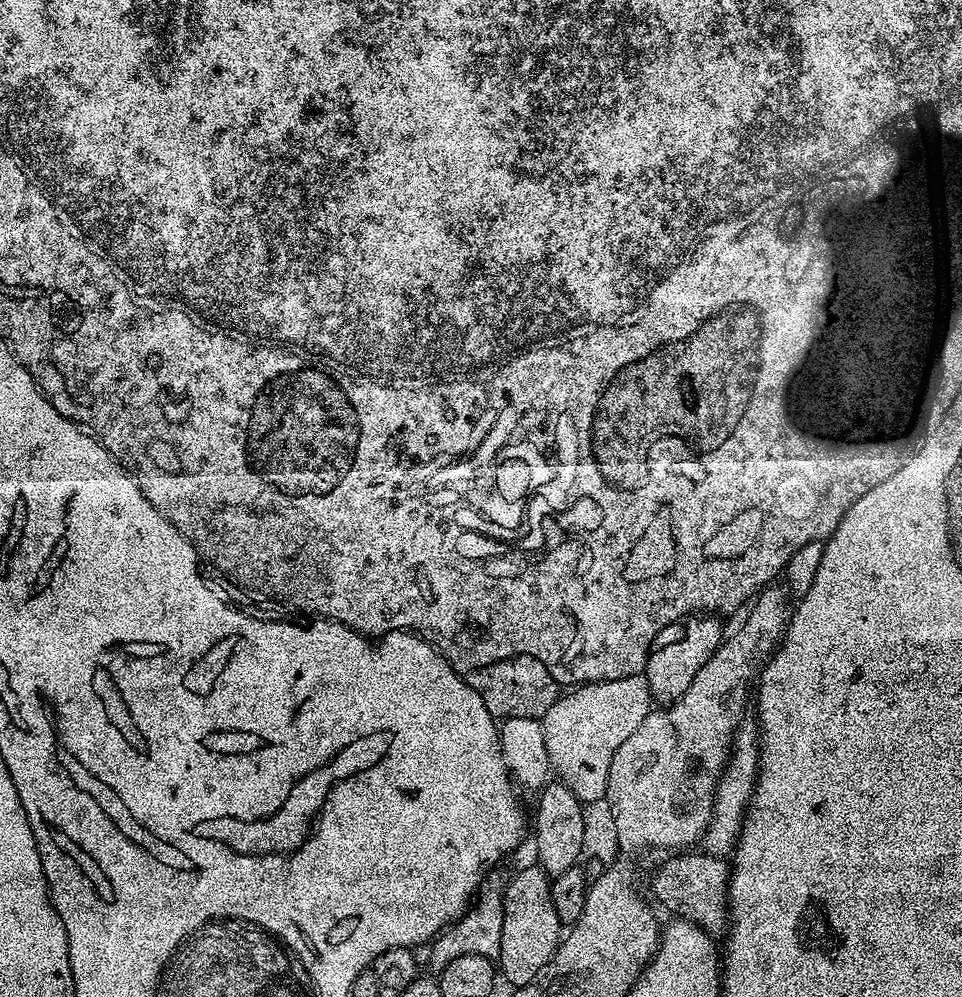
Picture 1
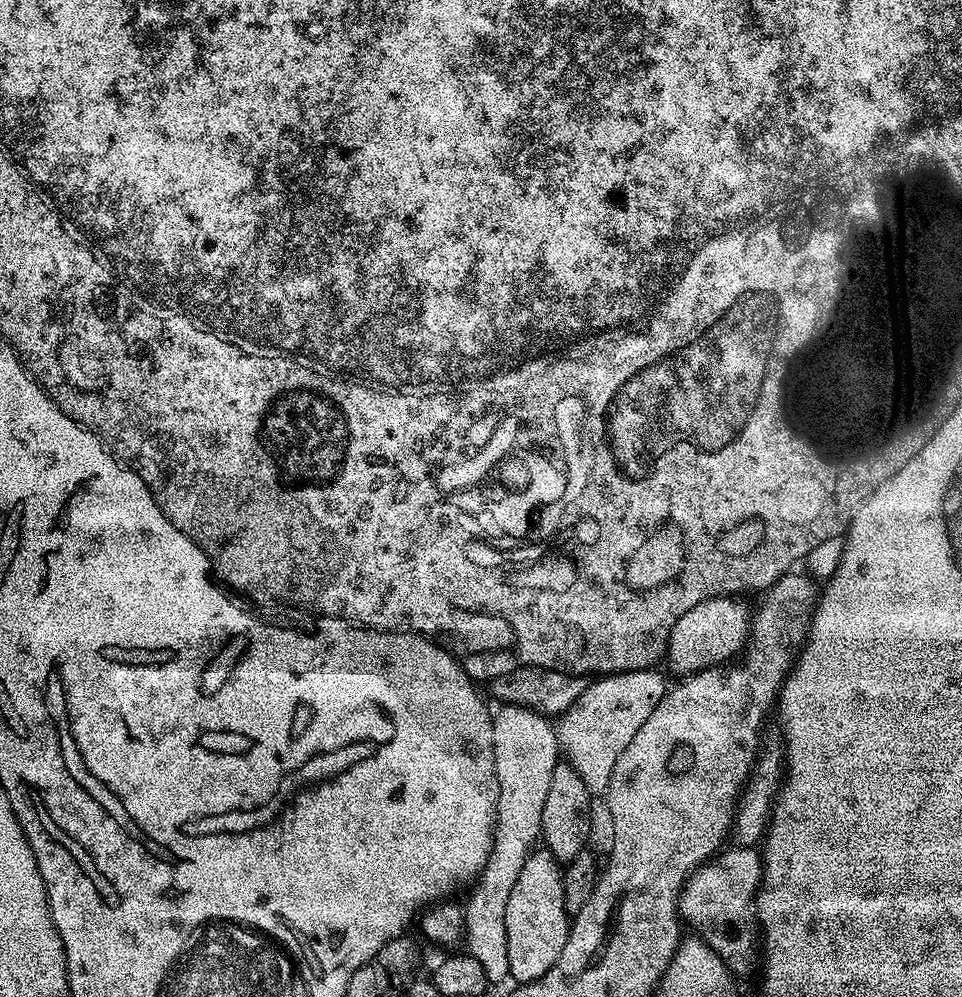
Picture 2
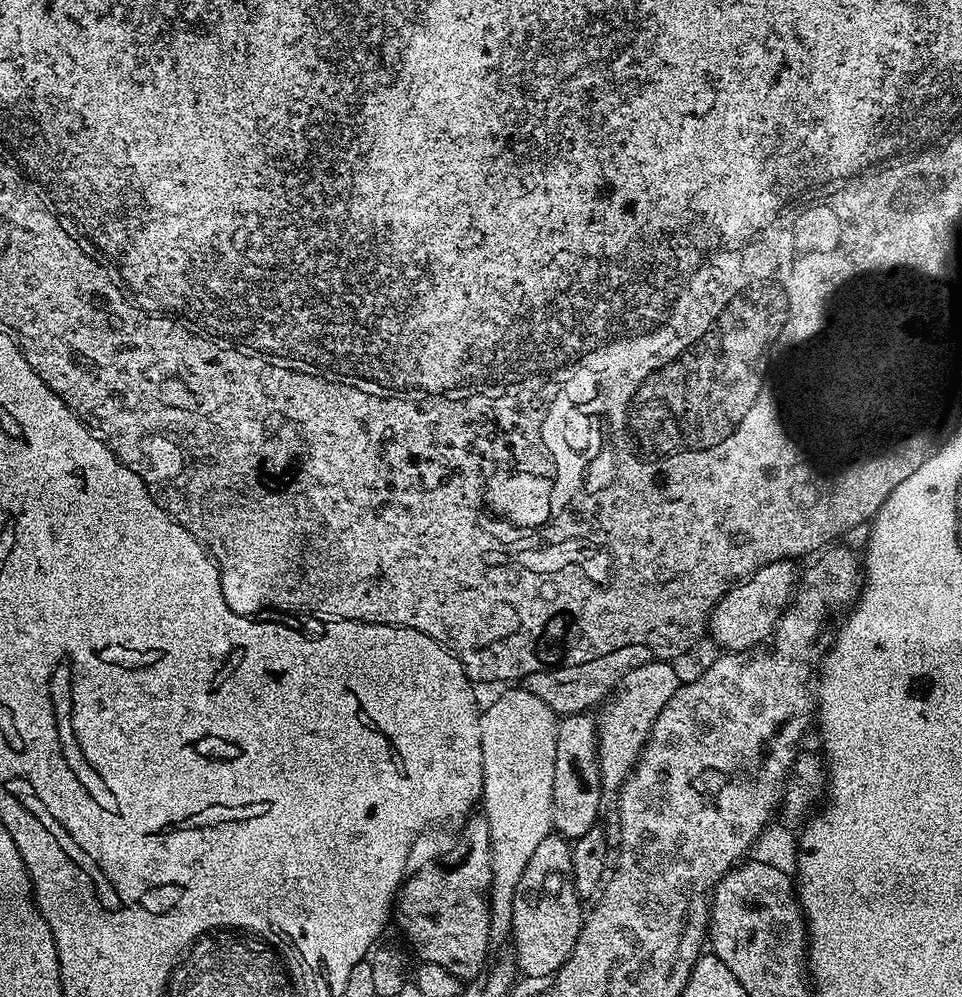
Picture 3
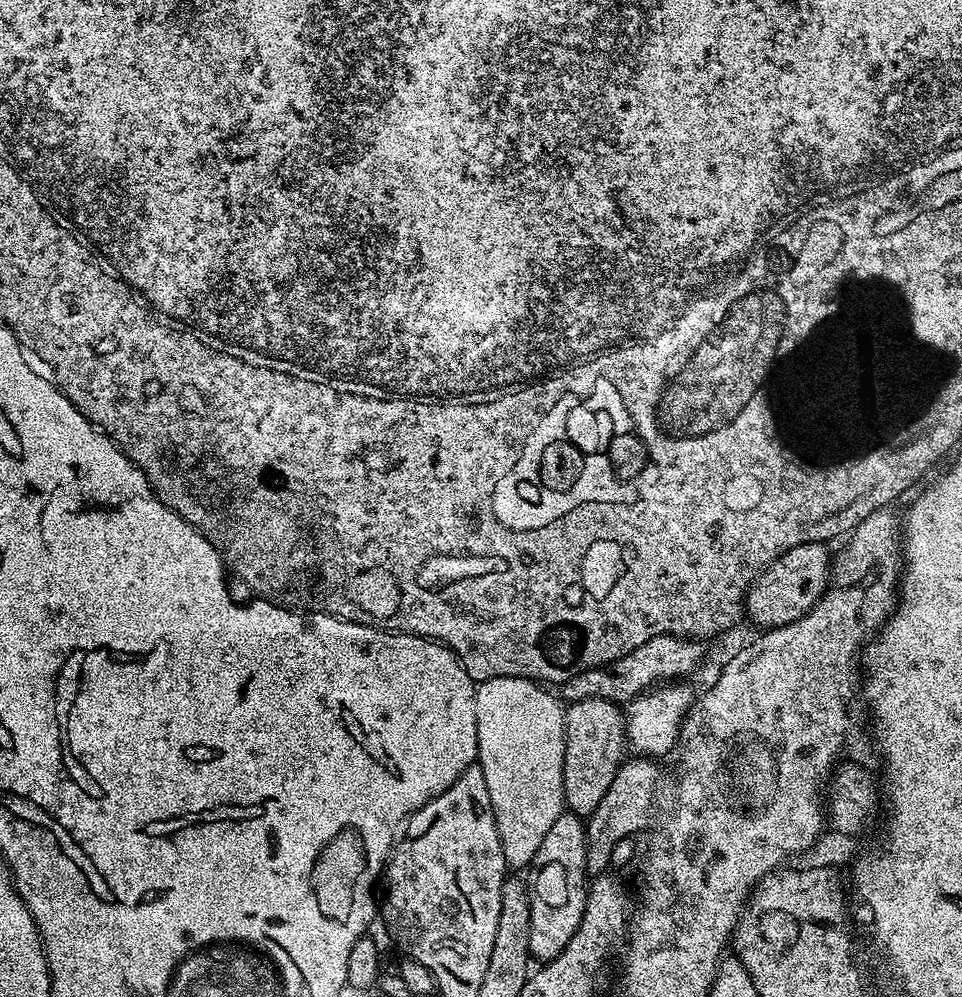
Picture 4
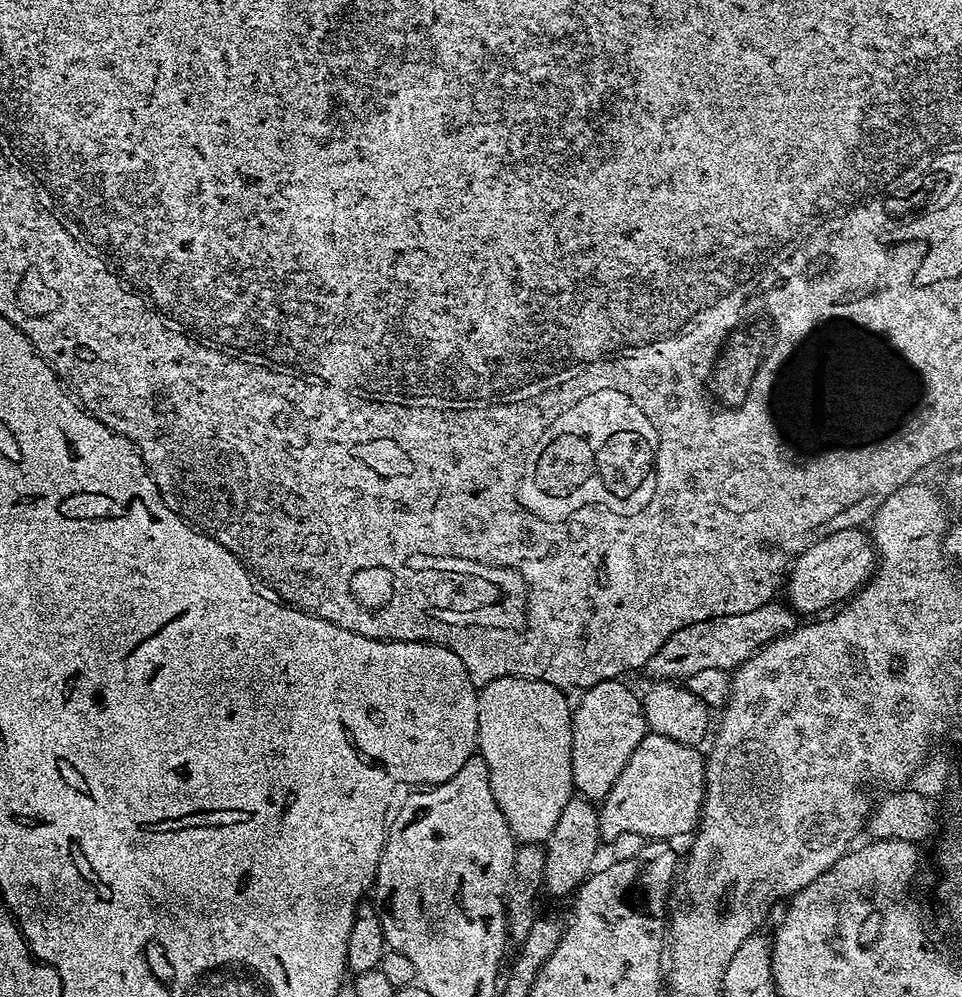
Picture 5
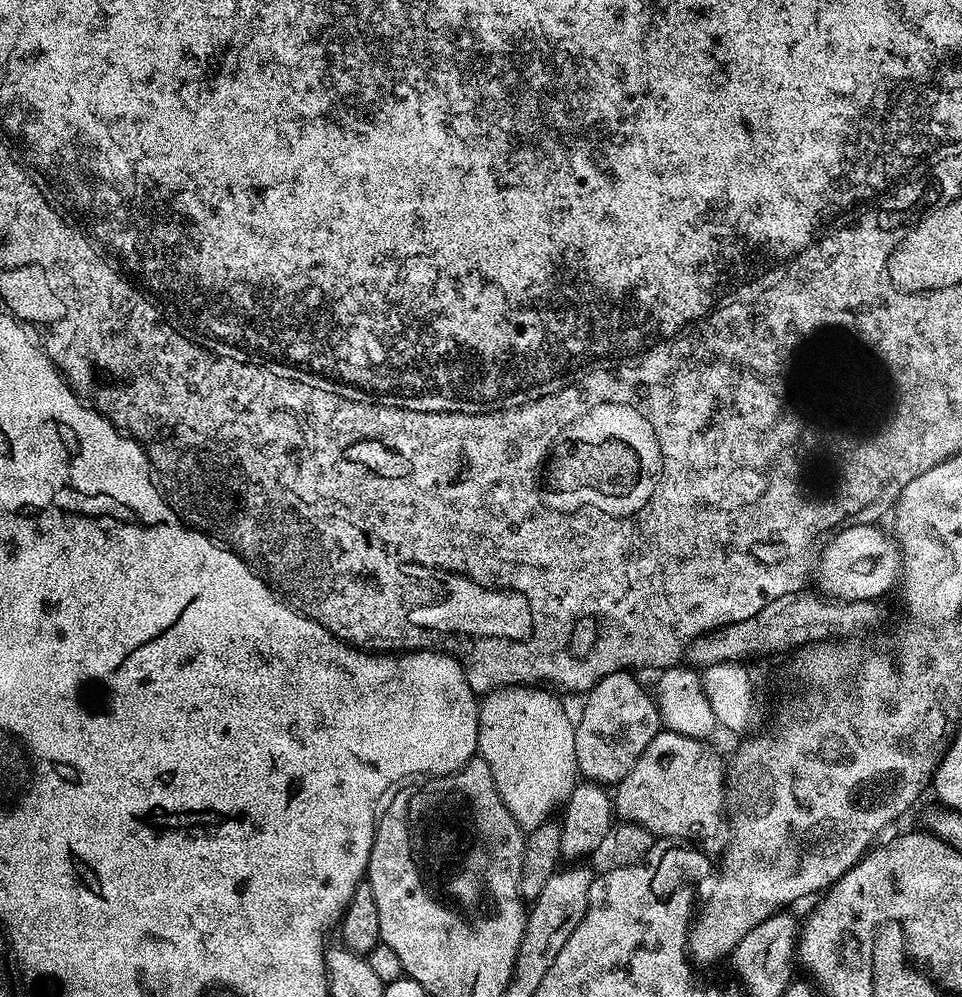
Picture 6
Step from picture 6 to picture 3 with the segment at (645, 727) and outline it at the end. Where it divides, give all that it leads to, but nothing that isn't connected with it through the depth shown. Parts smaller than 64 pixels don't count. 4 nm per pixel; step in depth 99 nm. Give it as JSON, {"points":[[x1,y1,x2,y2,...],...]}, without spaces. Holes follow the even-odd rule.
{"points":[[591,715,565,716,556,725,554,746,554,802,552,803,552,827,568,840,577,840,586,830,597,827,600,816,600,759,596,753,596,722]]}

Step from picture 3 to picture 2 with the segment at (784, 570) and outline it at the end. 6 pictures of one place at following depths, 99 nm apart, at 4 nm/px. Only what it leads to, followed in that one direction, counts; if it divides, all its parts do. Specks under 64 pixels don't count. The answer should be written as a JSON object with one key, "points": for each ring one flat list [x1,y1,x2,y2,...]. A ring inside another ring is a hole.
{"points":[[715,596,706,602,698,602,686,610,670,632,667,663,672,663,680,674,701,672,704,668,724,666,743,653,752,631,753,613,736,596]]}

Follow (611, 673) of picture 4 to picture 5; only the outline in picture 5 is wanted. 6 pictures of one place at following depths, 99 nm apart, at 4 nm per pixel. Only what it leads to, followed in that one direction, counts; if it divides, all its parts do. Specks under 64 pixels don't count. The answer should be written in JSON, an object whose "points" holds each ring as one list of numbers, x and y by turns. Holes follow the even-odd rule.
{"points":[[769,602,758,606,758,610,750,610,746,614,730,614,719,616,713,620,694,622,666,638,666,642,650,658,646,665,656,682,684,682,690,674,699,674,702,670,735,670,741,664,772,640,793,632,798,626,797,613,787,603]]}

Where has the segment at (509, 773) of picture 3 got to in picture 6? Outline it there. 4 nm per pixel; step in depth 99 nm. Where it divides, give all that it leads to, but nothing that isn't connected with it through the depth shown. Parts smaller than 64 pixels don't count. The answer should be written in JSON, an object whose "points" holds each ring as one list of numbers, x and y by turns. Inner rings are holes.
{"points":[[517,686,515,688,498,688,495,692,487,693,479,701,480,705,480,725,478,726,478,756,486,762,486,766,490,766,490,774,494,778,496,783,496,789,498,794,502,798,504,805,510,810,510,814,515,820,518,821,520,827,525,830,531,830,542,826,546,823,553,815,552,810,557,808,564,802,567,801,568,795,572,793,573,788,578,783,578,769,576,766,576,751,574,750,574,734,576,729,574,727,573,717,568,717,566,709,560,705,561,697,553,694,551,691,545,690,540,686]]}

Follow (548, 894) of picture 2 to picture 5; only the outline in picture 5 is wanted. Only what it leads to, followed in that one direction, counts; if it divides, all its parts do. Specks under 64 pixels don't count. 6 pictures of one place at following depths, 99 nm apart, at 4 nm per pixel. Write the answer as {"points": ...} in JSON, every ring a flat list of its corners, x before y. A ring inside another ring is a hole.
{"points":[[576,794,562,806,562,815,550,838,546,841,546,870,544,871,543,891,552,896,571,897,576,889,588,879,590,875,590,861,594,858,594,850,601,844,600,813,597,805,591,800]]}

